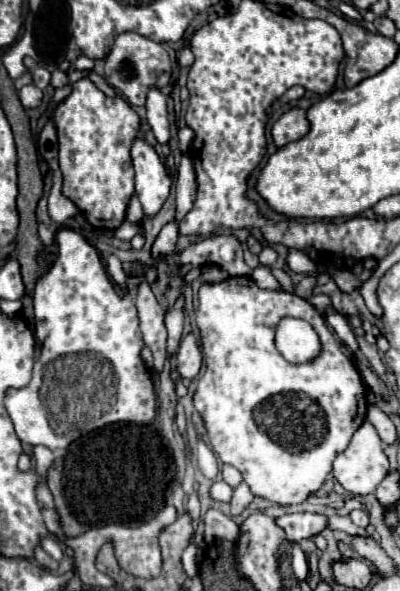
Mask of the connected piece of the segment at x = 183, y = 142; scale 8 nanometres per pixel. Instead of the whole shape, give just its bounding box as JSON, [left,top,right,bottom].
[178,127,194,152]

